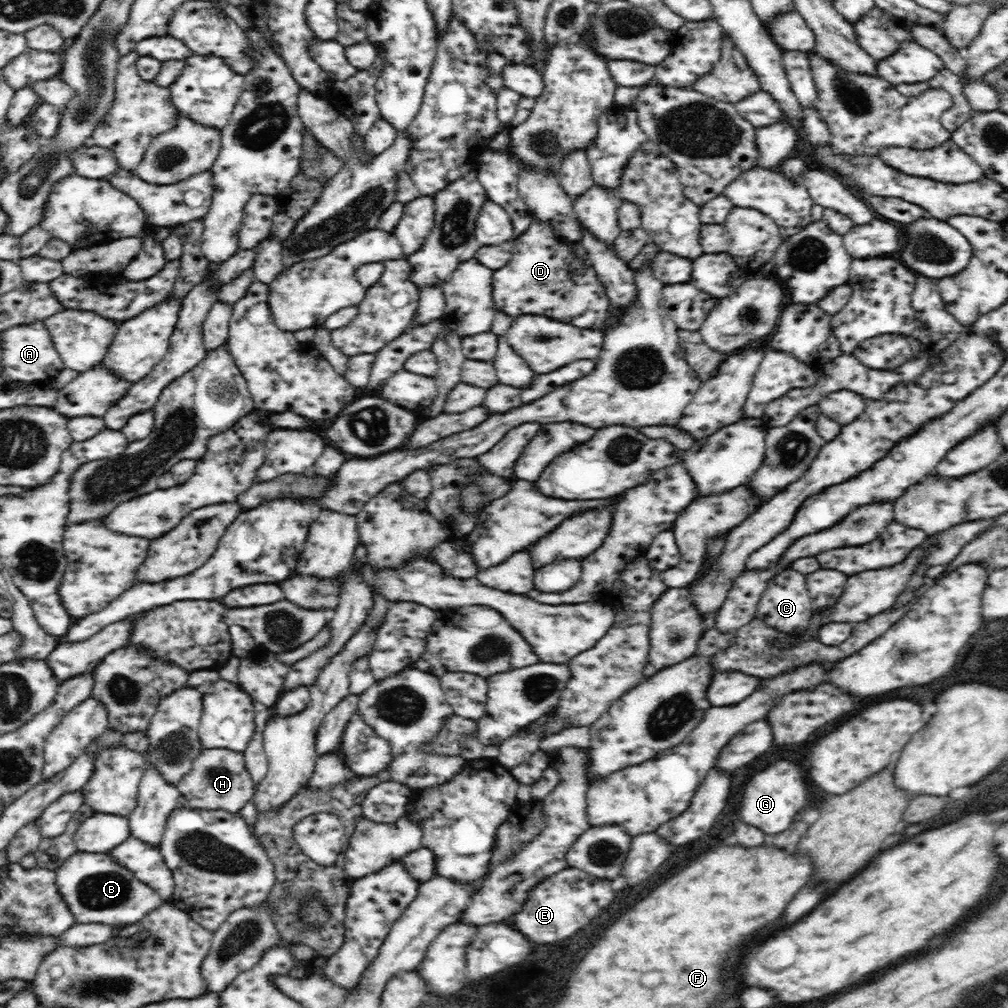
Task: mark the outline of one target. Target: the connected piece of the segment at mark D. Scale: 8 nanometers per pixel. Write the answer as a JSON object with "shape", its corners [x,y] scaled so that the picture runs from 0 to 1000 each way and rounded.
{"shape":[[[531,216],[520,233],[509,240],[508,258],[490,270],[488,296],[492,309],[506,313],[536,312],[576,326],[593,325],[605,299],[585,262],[579,262],[568,252],[565,243],[554,238],[549,226]]]}

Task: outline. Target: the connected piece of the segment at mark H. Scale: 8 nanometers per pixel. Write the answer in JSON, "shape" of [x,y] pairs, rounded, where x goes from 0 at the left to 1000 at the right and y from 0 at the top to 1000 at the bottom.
{"shape":[[[206,742],[200,744],[200,748],[190,756],[190,764],[175,778],[179,785],[179,800],[187,803],[202,803],[213,805],[238,806],[246,794],[250,794],[253,786],[252,776],[244,762],[241,746],[228,743]]]}

